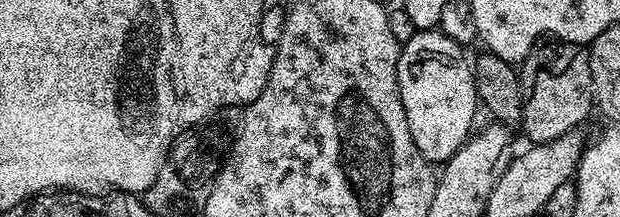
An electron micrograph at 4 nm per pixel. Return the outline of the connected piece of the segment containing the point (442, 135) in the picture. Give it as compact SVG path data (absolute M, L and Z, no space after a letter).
M440 28L414 32L413 37L401 47L397 78L407 127L411 131L411 139L415 139L415 147L419 147L421 154L431 163L451 160L455 151L469 140L474 128L473 116L479 110L479 100L474 70L465 53L466 50L442 33Z

